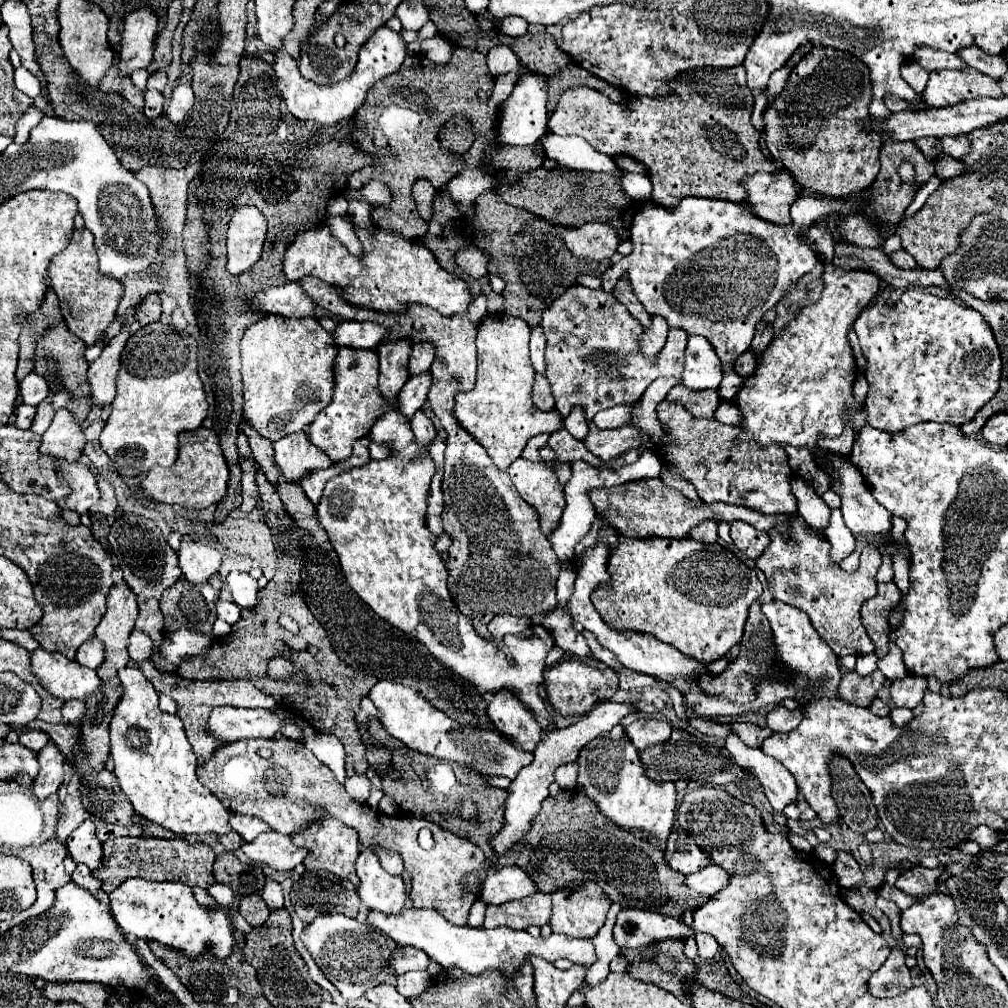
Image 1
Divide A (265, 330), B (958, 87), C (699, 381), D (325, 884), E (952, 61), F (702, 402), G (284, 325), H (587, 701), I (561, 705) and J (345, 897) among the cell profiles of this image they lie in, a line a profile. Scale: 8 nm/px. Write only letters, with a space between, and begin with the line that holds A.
A G
B
C
D J
E
F
H I

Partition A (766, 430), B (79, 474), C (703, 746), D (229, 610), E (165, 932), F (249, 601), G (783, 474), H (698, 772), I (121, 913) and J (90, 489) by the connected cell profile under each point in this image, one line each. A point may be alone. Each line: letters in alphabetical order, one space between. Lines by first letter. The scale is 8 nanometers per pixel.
A
B J
C H
D
E I
F
G

